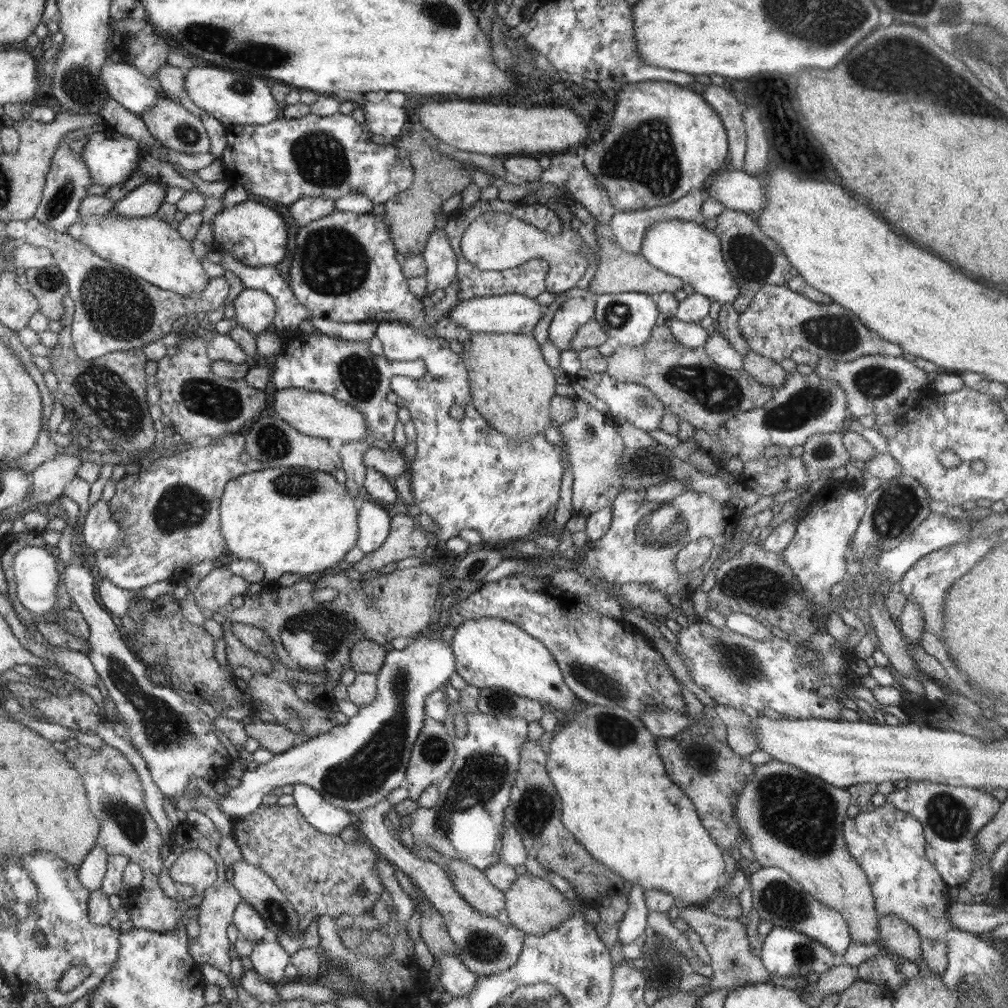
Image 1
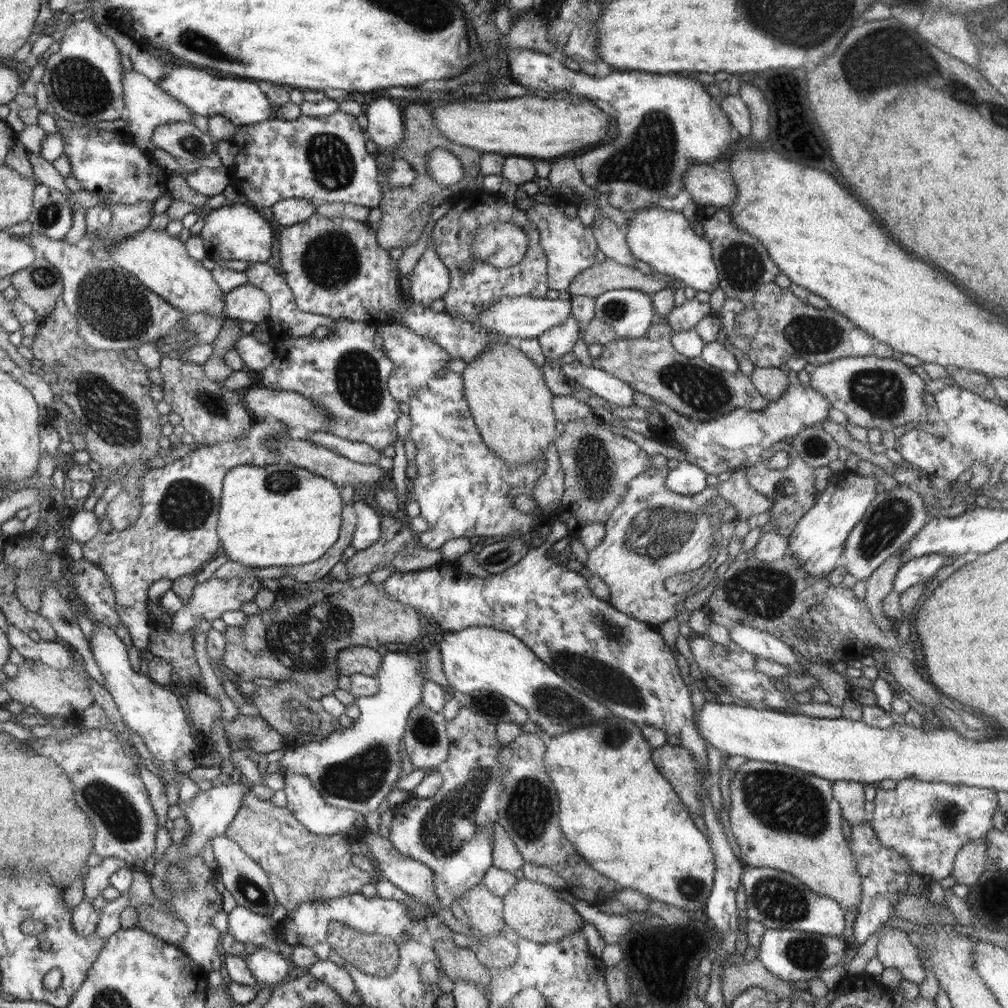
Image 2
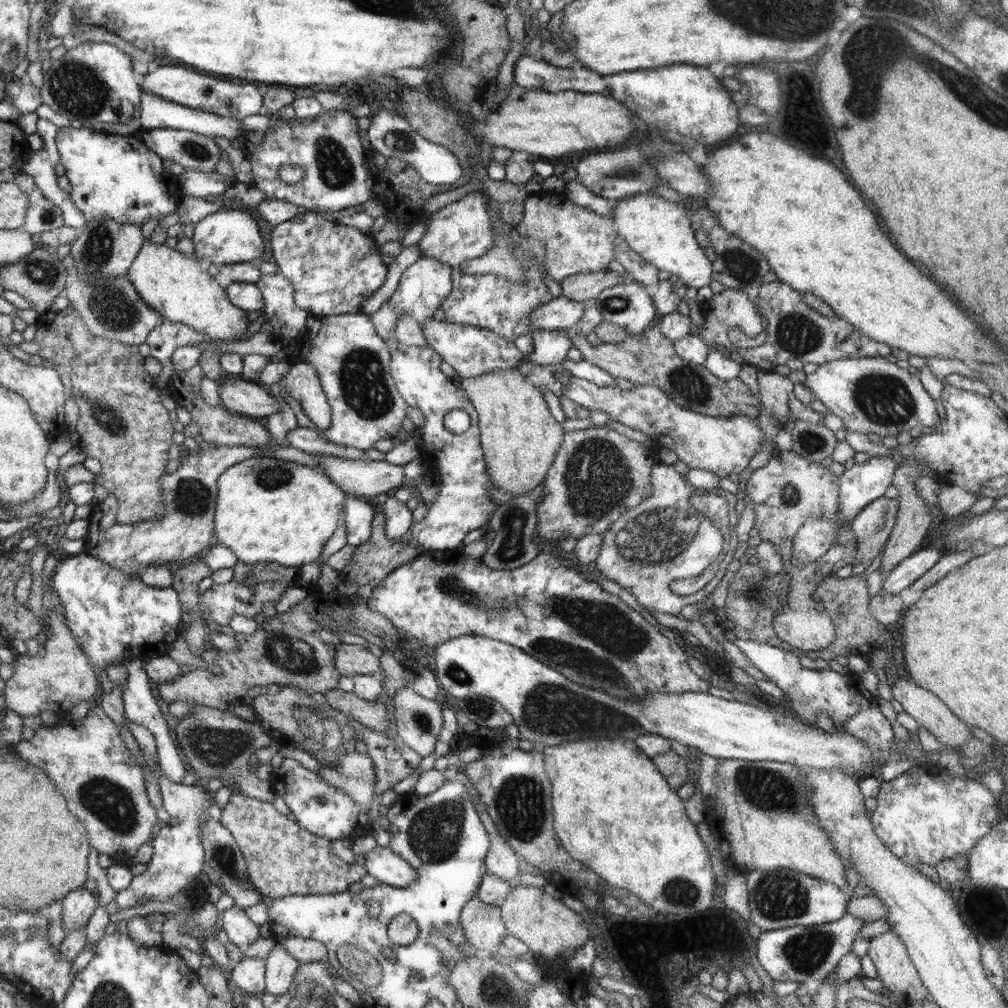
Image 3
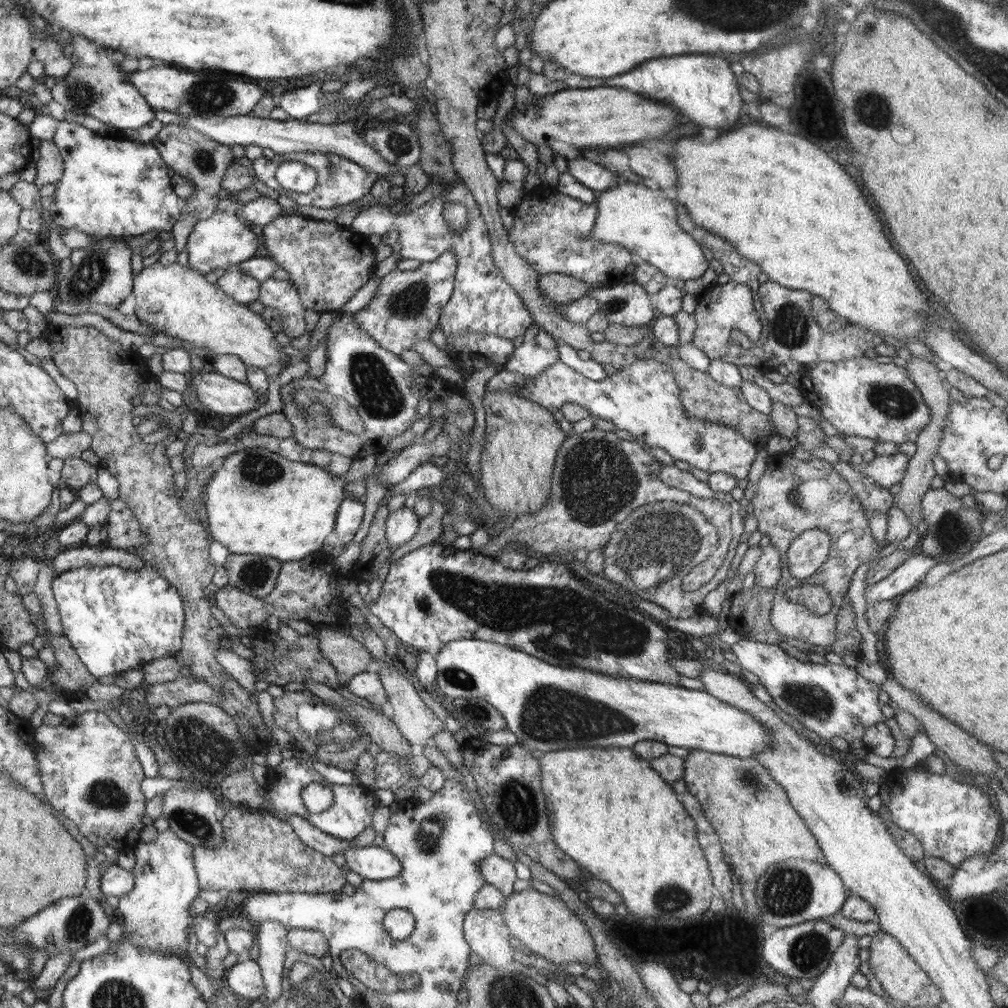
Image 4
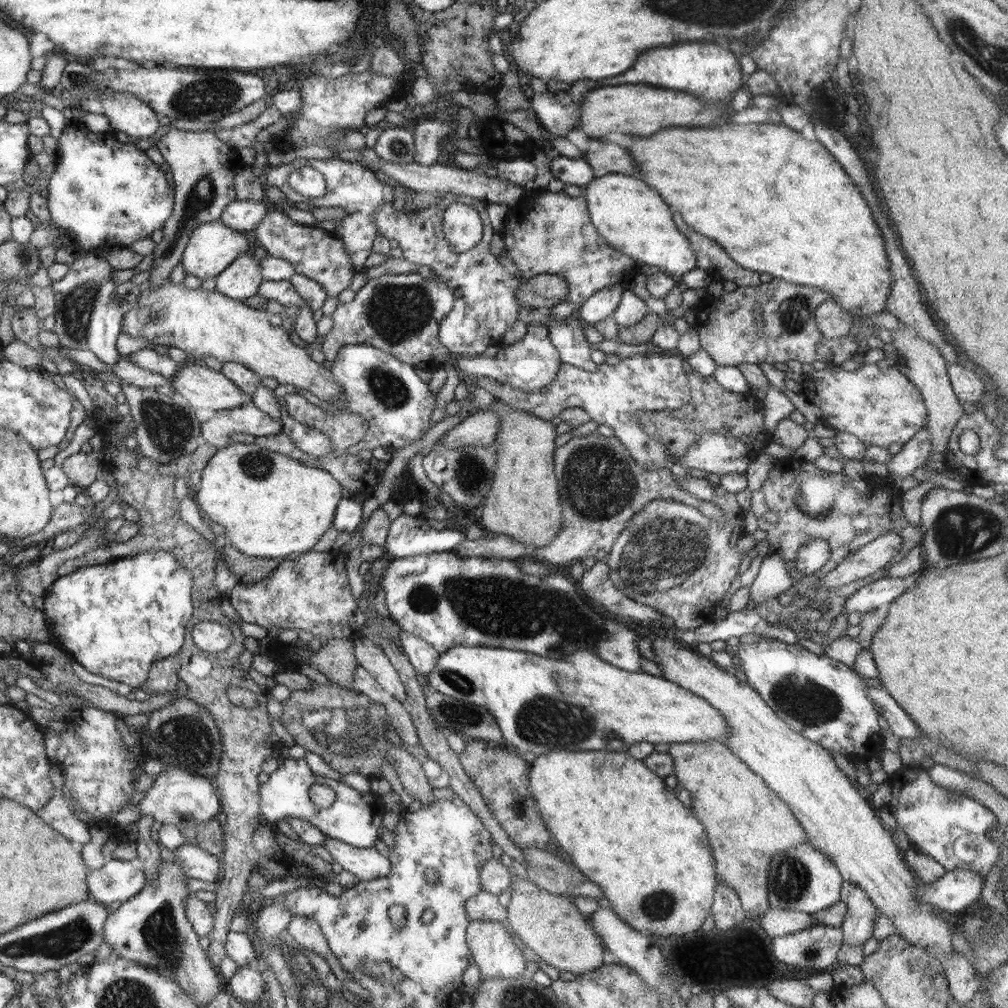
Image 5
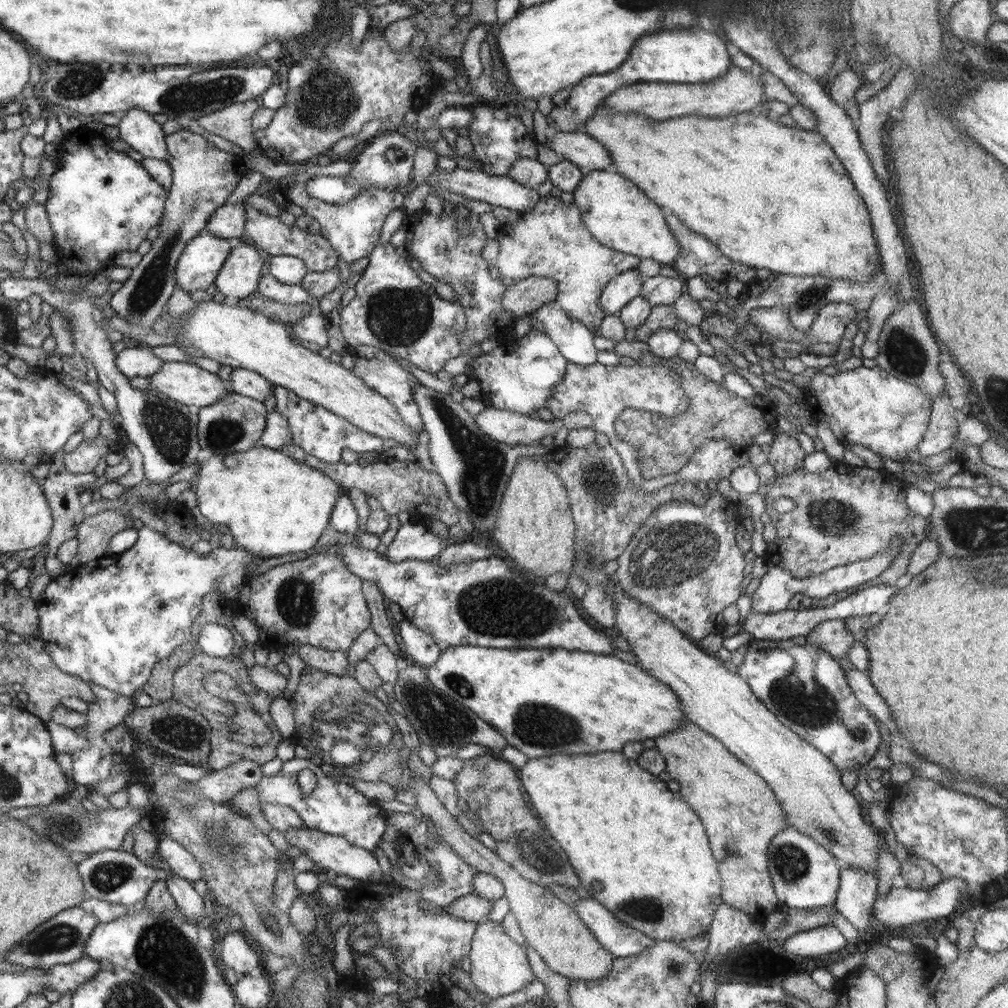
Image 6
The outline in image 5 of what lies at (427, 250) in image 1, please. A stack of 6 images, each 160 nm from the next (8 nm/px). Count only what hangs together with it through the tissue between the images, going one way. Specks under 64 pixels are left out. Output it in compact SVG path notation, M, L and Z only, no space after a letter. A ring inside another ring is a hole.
M452 203L442 215L442 230L451 252L460 254L475 248L483 234L480 214L470 206ZM417 273L384 274L370 279L355 292L354 300L339 304L332 314L332 331L323 337L324 343L316 346L322 360L336 360L338 351L348 344L368 344L393 354L410 366L426 364L435 370L449 358L449 350L440 342L440 322L454 307L453 290L446 280L439 278L427 282Z

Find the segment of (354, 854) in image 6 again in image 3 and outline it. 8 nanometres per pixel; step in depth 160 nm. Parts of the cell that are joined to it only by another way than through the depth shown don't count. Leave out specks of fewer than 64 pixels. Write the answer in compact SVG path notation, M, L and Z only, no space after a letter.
M378 845L366 853L364 865L378 883L388 883L395 890L411 885L417 877L415 868L390 850L389 846Z

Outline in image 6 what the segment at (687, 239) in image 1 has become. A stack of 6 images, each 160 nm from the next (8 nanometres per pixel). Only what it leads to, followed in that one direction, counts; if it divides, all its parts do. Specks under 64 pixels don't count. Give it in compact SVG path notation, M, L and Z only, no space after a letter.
M589 171L572 192L582 221L598 243L628 255L650 258L661 266L672 266L680 255L680 245L665 220L666 212L640 192L634 182L620 174Z

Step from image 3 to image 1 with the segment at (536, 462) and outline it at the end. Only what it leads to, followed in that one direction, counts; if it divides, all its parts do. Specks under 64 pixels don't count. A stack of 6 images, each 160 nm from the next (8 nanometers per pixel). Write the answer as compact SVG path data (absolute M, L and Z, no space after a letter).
M472 333L462 345L460 356L468 371L472 404L492 428L510 438L521 438L558 425L550 416L556 375L544 361L532 333Z

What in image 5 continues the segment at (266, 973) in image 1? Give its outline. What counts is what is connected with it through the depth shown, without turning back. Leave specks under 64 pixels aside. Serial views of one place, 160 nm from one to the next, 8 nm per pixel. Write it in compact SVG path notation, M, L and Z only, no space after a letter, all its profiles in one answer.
M255 965L238 966L234 975L227 980L227 988L234 997L246 1002L256 1002L266 992L262 974Z

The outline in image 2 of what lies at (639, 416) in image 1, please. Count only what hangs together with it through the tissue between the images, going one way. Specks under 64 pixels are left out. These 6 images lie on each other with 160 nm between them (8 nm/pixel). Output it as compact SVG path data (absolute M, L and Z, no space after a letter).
M576 360L570 364L561 363L562 372L569 382L578 383L590 389L593 394L616 406L635 406L633 396L635 389L626 382L612 376L609 372L586 366Z

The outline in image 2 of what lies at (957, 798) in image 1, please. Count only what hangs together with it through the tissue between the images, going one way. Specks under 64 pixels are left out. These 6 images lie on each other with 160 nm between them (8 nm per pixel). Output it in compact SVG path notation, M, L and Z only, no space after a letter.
M910 778L898 781L894 790L877 786L874 804L870 821L878 840L905 858L914 872L938 882L951 875L954 857L964 844L993 828L992 817L999 807L997 792L988 788Z

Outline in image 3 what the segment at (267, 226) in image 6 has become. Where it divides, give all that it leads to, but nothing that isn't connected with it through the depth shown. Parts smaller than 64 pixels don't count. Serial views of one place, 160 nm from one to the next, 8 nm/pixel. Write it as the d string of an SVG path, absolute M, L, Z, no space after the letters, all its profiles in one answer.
M318 212L302 213L272 228L270 248L279 273L294 287L295 304L311 316L362 313L362 304L382 286L388 265L379 254L372 235L349 225L324 220Z

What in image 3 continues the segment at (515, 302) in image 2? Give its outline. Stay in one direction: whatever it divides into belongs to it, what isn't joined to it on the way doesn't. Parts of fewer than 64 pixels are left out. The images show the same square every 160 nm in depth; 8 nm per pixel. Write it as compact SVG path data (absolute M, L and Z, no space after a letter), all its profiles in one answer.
M558 296L544 305L538 305L530 315L531 328L553 331L567 330L581 319L588 303L575 302L565 296Z

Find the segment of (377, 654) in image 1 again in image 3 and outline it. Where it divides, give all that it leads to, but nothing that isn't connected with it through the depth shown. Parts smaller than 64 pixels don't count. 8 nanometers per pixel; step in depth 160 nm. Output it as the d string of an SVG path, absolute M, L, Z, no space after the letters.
M338 644L335 648L335 668L343 677L356 675L376 676L382 669L380 658L372 652L356 644Z

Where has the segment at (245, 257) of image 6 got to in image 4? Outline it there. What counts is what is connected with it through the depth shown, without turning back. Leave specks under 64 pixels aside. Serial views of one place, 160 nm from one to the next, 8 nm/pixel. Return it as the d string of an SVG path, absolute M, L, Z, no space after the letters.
M240 269L235 272L222 272L222 276L217 280L217 284L221 285L234 301L248 306L259 300L260 283Z

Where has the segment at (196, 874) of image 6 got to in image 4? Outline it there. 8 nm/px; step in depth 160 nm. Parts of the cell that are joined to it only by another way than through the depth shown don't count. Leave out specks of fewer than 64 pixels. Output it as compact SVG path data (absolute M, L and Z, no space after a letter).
M231 806L222 818L223 841L214 848L193 848L201 890L251 893L341 893L348 876L332 858L310 848L286 821L266 810Z

